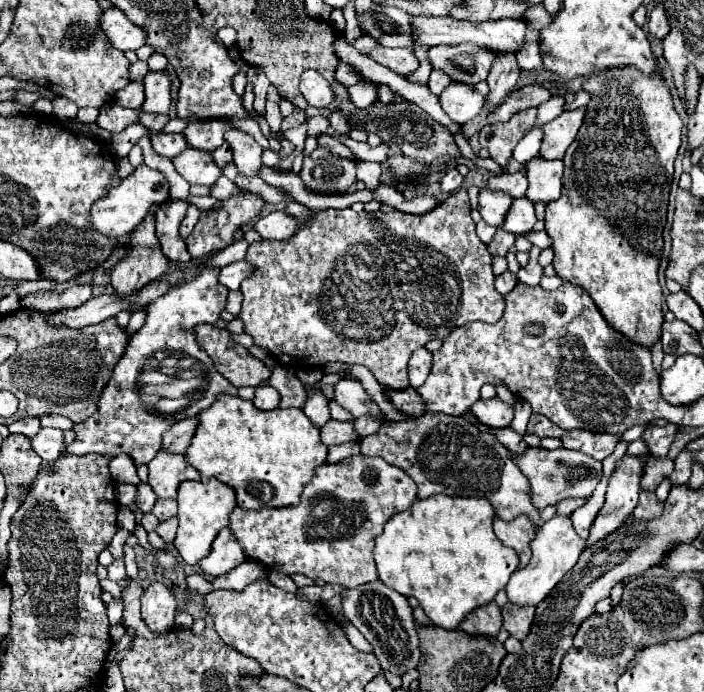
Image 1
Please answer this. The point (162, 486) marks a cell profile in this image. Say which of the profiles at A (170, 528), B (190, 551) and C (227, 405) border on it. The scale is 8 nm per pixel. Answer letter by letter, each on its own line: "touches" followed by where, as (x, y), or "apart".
A: apart
B: touches (182, 482)
C: touches (194, 466)

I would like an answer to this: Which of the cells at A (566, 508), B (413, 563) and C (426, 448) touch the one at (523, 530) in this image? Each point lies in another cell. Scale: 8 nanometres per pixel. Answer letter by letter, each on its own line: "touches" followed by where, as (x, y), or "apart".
A: apart
B: touches (504, 543)
C: touches (516, 517)

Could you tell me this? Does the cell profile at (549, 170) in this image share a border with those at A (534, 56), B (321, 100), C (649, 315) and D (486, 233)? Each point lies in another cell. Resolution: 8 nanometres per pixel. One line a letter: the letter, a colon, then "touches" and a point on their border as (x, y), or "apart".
A: apart
B: apart
C: touches (562, 184)
D: apart

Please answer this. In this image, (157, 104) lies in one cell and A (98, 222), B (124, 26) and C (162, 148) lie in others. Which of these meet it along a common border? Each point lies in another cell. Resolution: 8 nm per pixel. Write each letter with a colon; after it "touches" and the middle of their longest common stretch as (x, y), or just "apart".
A: apart
B: apart
C: apart

